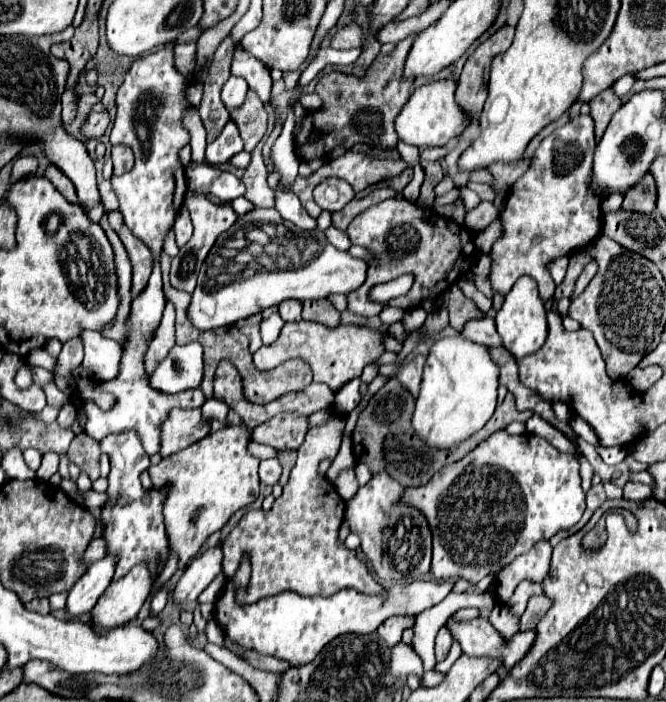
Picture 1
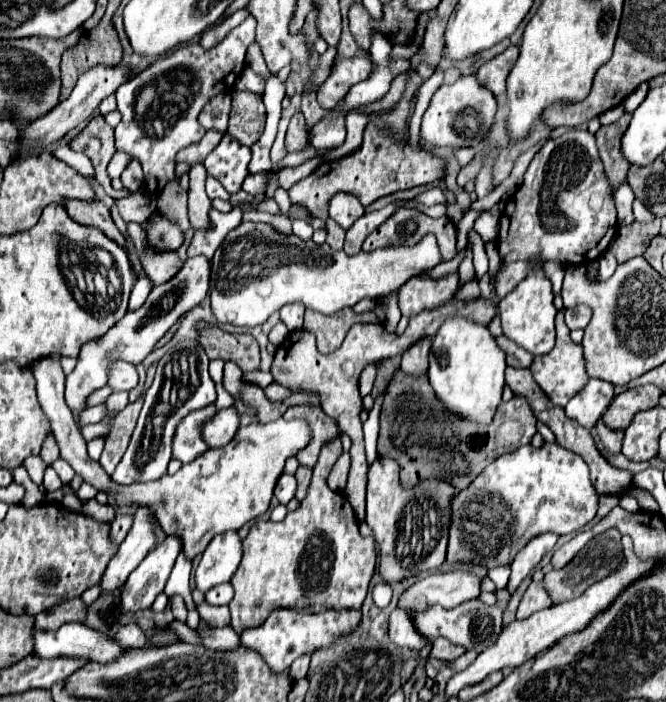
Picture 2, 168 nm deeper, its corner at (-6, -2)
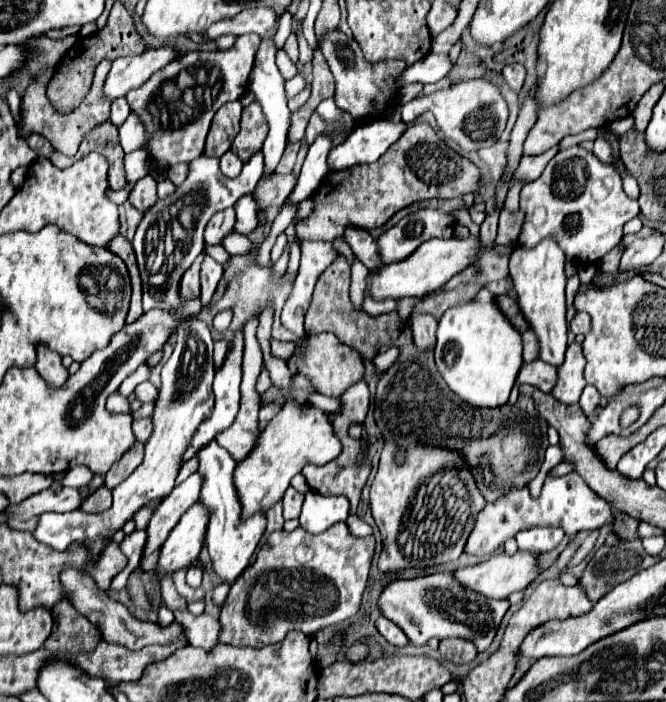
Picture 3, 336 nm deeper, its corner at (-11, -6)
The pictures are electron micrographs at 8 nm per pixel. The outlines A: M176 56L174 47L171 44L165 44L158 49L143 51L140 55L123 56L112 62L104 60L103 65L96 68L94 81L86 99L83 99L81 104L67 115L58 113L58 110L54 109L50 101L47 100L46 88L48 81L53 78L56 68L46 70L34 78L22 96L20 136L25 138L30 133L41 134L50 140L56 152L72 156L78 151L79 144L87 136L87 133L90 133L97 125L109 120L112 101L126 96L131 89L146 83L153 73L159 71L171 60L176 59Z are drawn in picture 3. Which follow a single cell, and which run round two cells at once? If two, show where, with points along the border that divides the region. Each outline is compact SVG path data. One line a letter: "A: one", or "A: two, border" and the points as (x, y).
A: two, border (112, 62), (106, 72), (101, 88), (101, 96), (110, 102)

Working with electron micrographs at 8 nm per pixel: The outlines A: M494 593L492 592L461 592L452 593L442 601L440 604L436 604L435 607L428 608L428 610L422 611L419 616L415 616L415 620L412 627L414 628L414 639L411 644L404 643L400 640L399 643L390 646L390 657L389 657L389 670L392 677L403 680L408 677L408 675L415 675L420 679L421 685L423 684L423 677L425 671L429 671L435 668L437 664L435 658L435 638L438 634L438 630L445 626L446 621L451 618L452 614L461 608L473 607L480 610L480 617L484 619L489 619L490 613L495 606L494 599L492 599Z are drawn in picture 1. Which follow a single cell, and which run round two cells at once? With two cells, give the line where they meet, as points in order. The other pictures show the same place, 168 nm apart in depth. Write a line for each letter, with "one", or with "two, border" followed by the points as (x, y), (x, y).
A: two, border (411, 644), (420, 655), (422, 666), (425, 670)

